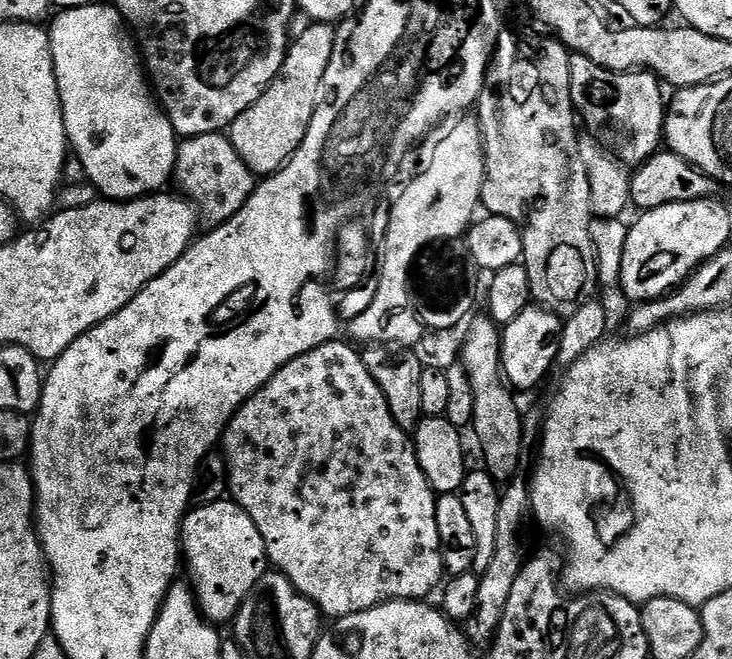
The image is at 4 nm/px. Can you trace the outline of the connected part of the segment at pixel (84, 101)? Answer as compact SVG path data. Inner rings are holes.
M90 2L86 6L78 6L77 8L65 8L55 13L57 16L51 17L50 46L52 47L52 57L54 58L54 74L58 82L58 94L62 102L62 114L64 115L64 125L66 126L66 134L71 151L74 153L75 159L79 160L84 168L84 174L87 183L92 183L94 187L100 191L101 197L117 202L121 200L136 200L139 196L153 195L165 187L167 180L173 179L176 171L176 149L178 147L178 137L176 131L172 129L172 124L168 121L168 114L158 103L153 89L150 87L149 81L146 79L146 69L142 63L141 53L138 51L138 45L134 39L133 33L125 24L122 14L111 3L96 4Z

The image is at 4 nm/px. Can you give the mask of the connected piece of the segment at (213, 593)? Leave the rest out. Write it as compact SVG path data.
M231 498L193 507L180 524L180 546L187 579L205 621L216 626L235 621L242 602L266 571L266 542L262 542L254 518Z

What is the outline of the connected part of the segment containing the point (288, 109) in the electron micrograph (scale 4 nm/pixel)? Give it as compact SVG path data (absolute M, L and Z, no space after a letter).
M314 22L302 38L291 41L288 45L288 53L284 56L284 61L280 67L280 72L270 82L270 86L254 102L252 108L247 110L232 123L230 129L230 139L234 150L246 162L248 169L252 171L253 176L257 178L267 178L273 172L280 171L287 164L296 151L300 148L300 143L306 138L310 130L310 122L314 118L314 110L318 103L322 78L326 74L326 66L330 66L330 54L334 54L334 42L336 41L337 29L330 24Z

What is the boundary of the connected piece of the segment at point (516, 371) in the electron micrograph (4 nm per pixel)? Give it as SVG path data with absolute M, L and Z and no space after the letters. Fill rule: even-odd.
M530 306L514 318L514 322L503 325L500 337L502 350L502 366L505 381L513 389L536 388L548 376L548 371L554 368L558 358L558 350L562 346L562 330L564 320L557 312L548 308Z

